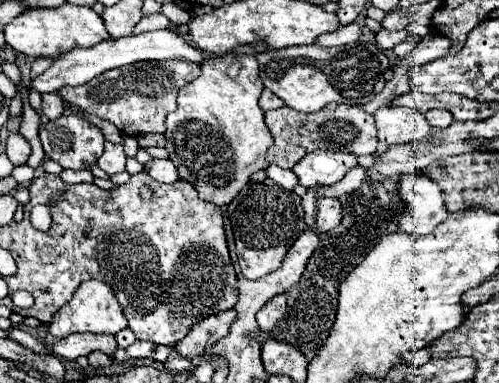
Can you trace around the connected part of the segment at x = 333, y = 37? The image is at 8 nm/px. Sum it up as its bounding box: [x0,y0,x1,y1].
[315,24,361,46]

